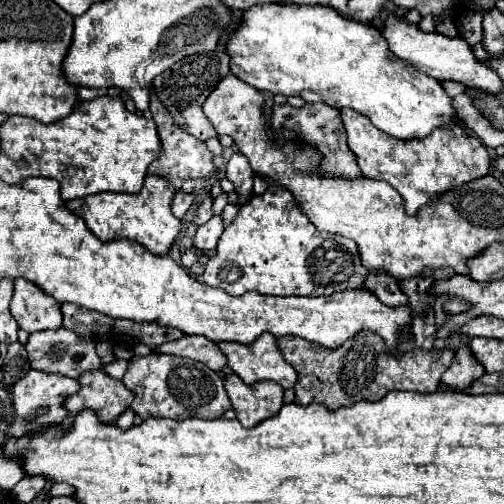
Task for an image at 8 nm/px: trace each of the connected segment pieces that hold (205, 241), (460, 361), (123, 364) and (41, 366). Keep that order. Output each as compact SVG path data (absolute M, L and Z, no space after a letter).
M213 215L205 225L201 225L193 237L193 245L205 251L213 251L217 247L217 241L223 233L225 225L223 225L223 217L221 215Z
M461 347L455 353L453 365L443 373L441 381L445 387L449 387L453 391L467 391L473 385L473 381L483 377L483 373L485 373L485 369L481 367L481 363L475 361L469 347Z
M117 359L117 361L109 363L109 365L101 365L101 369L103 369L107 375L111 375L111 377L121 379L121 377L125 375L125 371L127 371L127 365L129 365L127 359Z
M59 327L53 331L41 331L41 333L33 333L29 335L29 343L25 345L27 353L29 353L29 363L33 369L37 371L45 371L45 373L59 373L59 375L67 375L67 377L81 377L85 371L91 369L99 369L99 357L95 353L95 343L91 339L83 339L79 335L75 335L73 331Z

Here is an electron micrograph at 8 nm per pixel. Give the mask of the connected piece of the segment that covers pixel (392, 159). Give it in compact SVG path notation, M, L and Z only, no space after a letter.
M341 109L343 125L349 137L349 149L357 155L361 173L367 179L377 179L389 183L405 199L405 211L417 215L421 207L435 201L441 193L461 187L469 181L485 177L493 159L487 147L461 125L451 125L451 129L435 129L429 137L417 141L399 141L381 133L365 115L353 109Z

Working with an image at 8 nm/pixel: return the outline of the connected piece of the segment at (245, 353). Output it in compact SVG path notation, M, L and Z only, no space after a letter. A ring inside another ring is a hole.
M263 333L251 345L241 343L217 343L229 357L229 367L249 385L257 381L275 381L283 389L291 389L297 381L295 369L281 357L277 339L271 333Z

